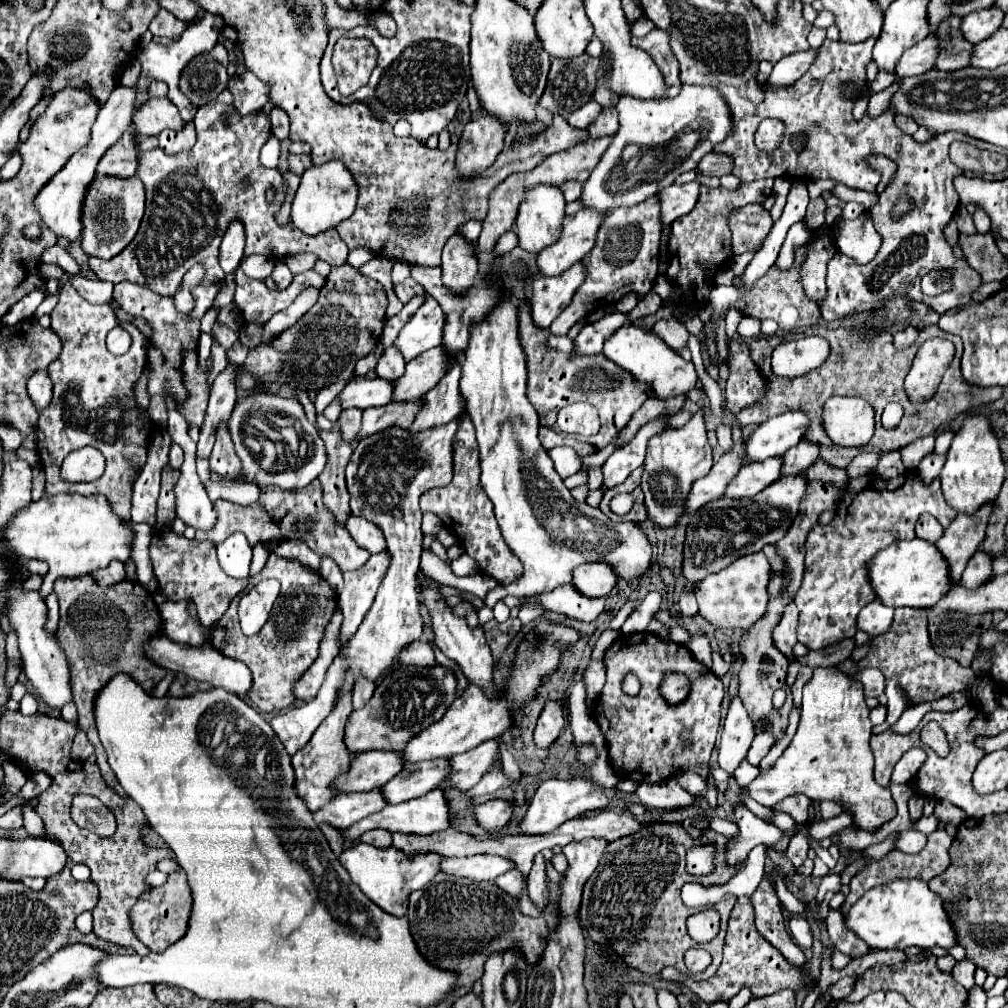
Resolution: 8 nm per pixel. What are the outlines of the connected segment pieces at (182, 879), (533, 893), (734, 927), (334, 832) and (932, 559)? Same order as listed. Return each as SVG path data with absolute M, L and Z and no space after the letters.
M182 871L172 873L172 875L168 875L168 881L162 887L144 893L140 897L140 901L134 905L134 909L132 909L134 933L138 935L140 941L146 943L146 947L160 953L168 945L176 943L184 935L184 931L188 929L190 907L192 907L192 897L190 897L190 887L188 887L186 875Z
M536 855L534 867L530 871L530 883L528 883L528 897L532 899L534 907L544 911L544 907L550 901L550 891L548 891L548 877L546 877L546 861L543 855Z
M738 897L732 915L730 915L730 923L728 923L728 935L726 935L726 945L724 945L724 959L722 965L718 967L716 975L700 981L700 983L692 983L688 977L682 977L682 973L678 973L674 967L664 967L662 969L662 979L666 981L676 981L686 985L690 991L694 991L700 999L704 999L706 1003L714 1003L714 1001L722 1001L722 999L730 999L734 997L744 985L752 987L754 997L762 997L762 995L770 995L774 991L778 991L780 987L790 987L790 989L800 989L802 987L802 977L800 977L800 969L792 967L782 955L780 951L776 951L758 931L754 925L754 909L752 909L752 901L750 897Z
M320 823L320 829L322 829L322 833L326 835L326 839L328 839L332 851L338 855L340 849L344 849L344 847L342 847L342 841L344 841L342 831L336 829L336 827L332 827L332 825L328 825L328 823Z
M920 537L912 541L896 541L892 543L892 547L886 547L884 551L880 551L880 555L872 559L870 579L876 591L876 597L884 601L884 605L888 607L910 605L910 607L930 609L954 587L950 579L948 561L940 553L940 549L934 543Z

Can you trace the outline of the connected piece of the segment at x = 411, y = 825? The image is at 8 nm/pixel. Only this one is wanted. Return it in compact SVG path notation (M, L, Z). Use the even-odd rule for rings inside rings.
M434 789L430 791L428 795L422 795L422 797L416 797L416 799L410 799L406 803L398 803L398 805L386 805L382 811L374 813L374 815L368 815L366 819L354 823L350 829L344 831L344 837L350 837L350 839L356 839L360 833L368 831L368 829L376 829L376 827L382 827L382 829L388 829L390 833L394 831L404 831L404 833L420 833L420 835L428 835L432 831L442 831L446 827L450 827L450 807L448 807L448 801L444 797L444 789Z

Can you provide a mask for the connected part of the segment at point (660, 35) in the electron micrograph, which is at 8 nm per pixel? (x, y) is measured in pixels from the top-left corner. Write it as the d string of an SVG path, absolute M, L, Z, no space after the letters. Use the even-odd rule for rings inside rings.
M654 29L646 37L634 41L638 47L650 53L650 57L656 61L660 71L666 77L668 85L680 85L680 65L670 49L670 37L664 29Z

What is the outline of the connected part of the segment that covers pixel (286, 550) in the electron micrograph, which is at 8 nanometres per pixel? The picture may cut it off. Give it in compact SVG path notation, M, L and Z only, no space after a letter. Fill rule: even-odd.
M292 539L292 541L282 541L276 551L276 555L284 555L286 559L300 559L300 563L310 565L314 569L318 569L320 565L320 557L300 539Z

